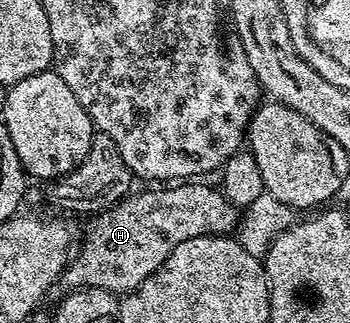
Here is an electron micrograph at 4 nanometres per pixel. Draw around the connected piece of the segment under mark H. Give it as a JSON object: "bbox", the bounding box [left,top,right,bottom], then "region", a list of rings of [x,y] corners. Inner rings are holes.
{"bbox":[62,183,240,295],"region":[[[175,183],[170,187],[152,188],[155,189],[152,193],[136,192],[124,197],[118,205],[94,214],[83,237],[83,250],[80,253],[78,250],[68,260],[62,284],[67,284],[68,290],[90,287],[126,295],[145,283],[145,279],[173,255],[177,243],[185,239],[234,234],[240,225],[240,206],[232,203],[216,186],[214,189],[203,184],[207,183]]]}

